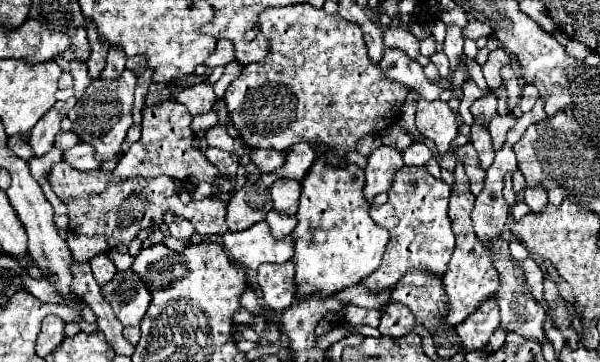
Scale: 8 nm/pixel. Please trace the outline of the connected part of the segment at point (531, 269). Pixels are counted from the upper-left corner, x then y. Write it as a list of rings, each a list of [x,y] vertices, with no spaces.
[[[533,258],[523,260],[523,268],[525,268],[525,278],[527,278],[527,288],[531,290],[535,300],[543,304],[545,310],[549,310],[549,306],[543,302],[543,268]]]

